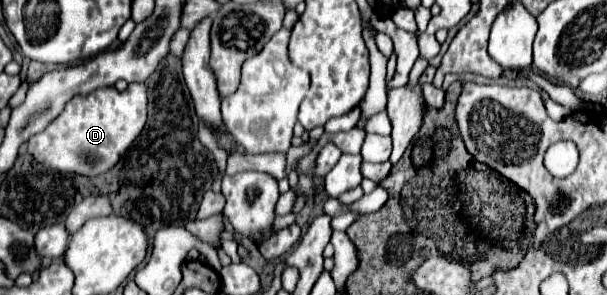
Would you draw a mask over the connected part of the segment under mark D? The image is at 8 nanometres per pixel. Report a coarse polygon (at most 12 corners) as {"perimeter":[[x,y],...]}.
{"perimeter":[[143,83],[75,95],[29,139],[45,167],[109,171],[147,121]]}

